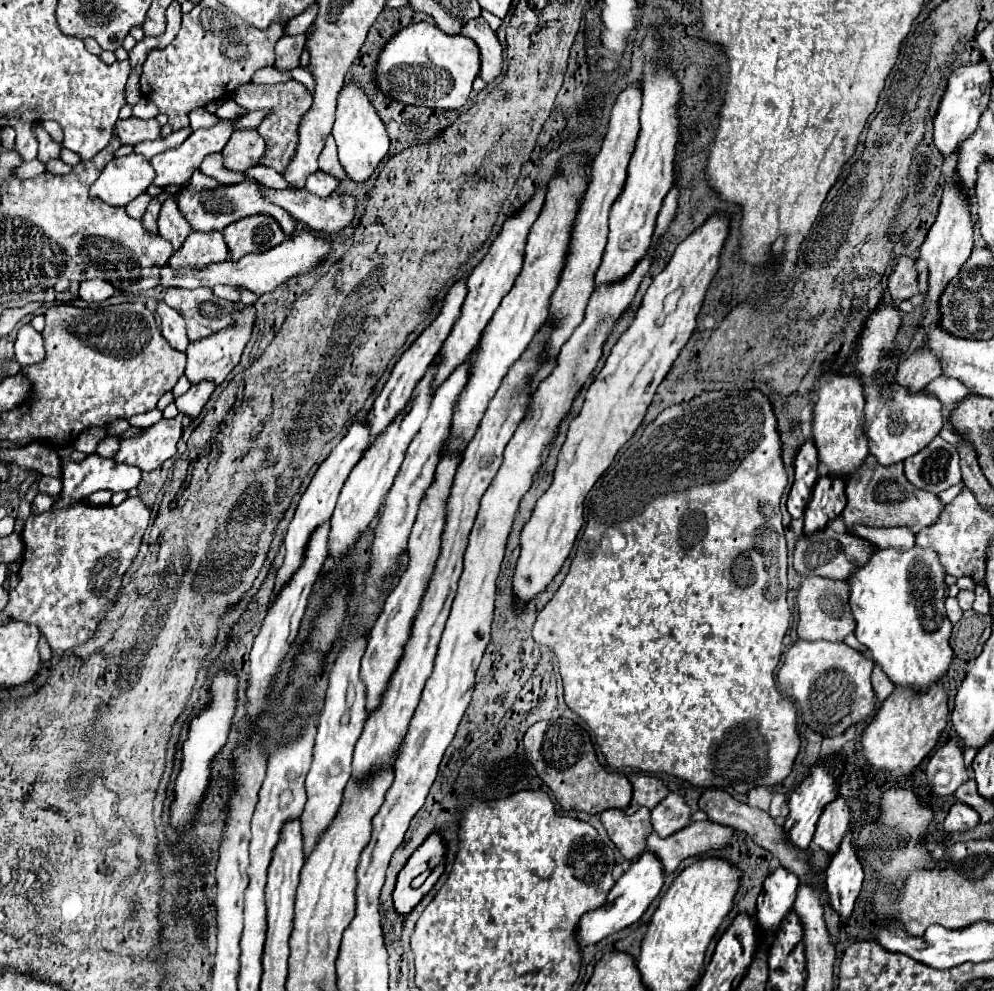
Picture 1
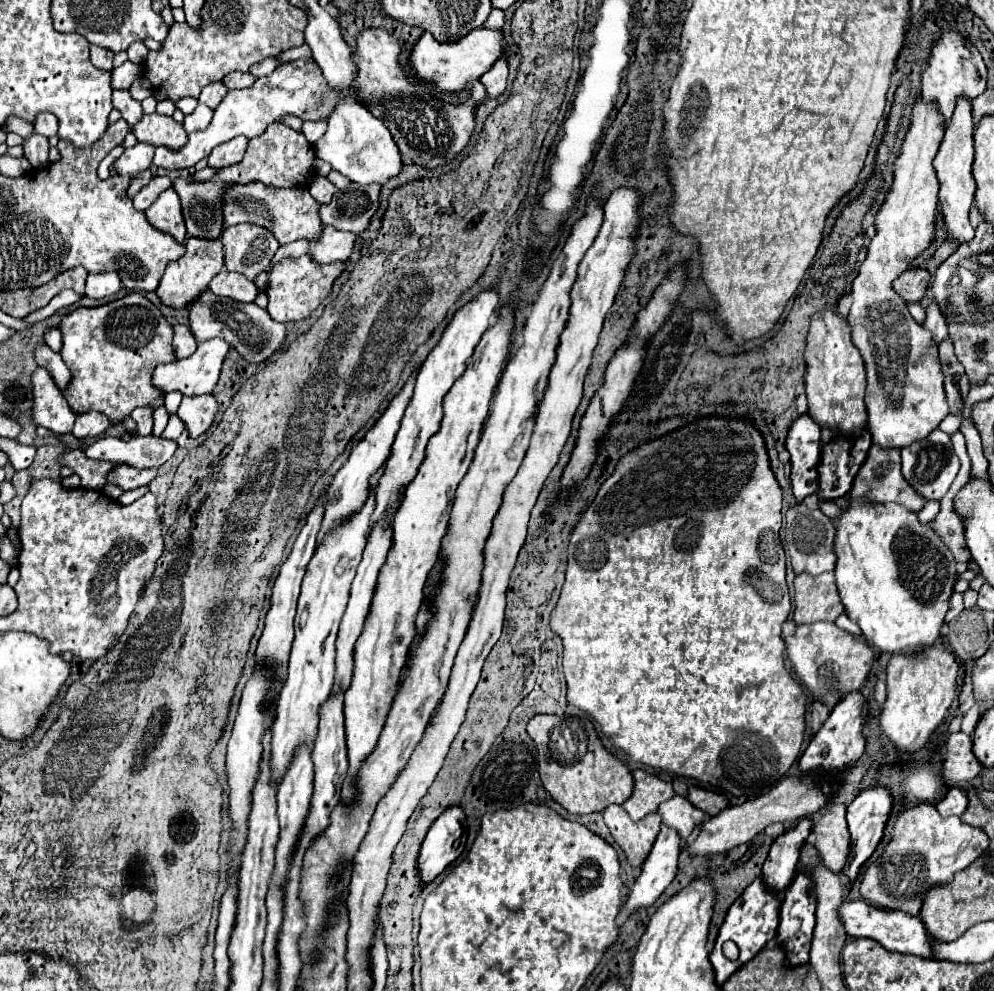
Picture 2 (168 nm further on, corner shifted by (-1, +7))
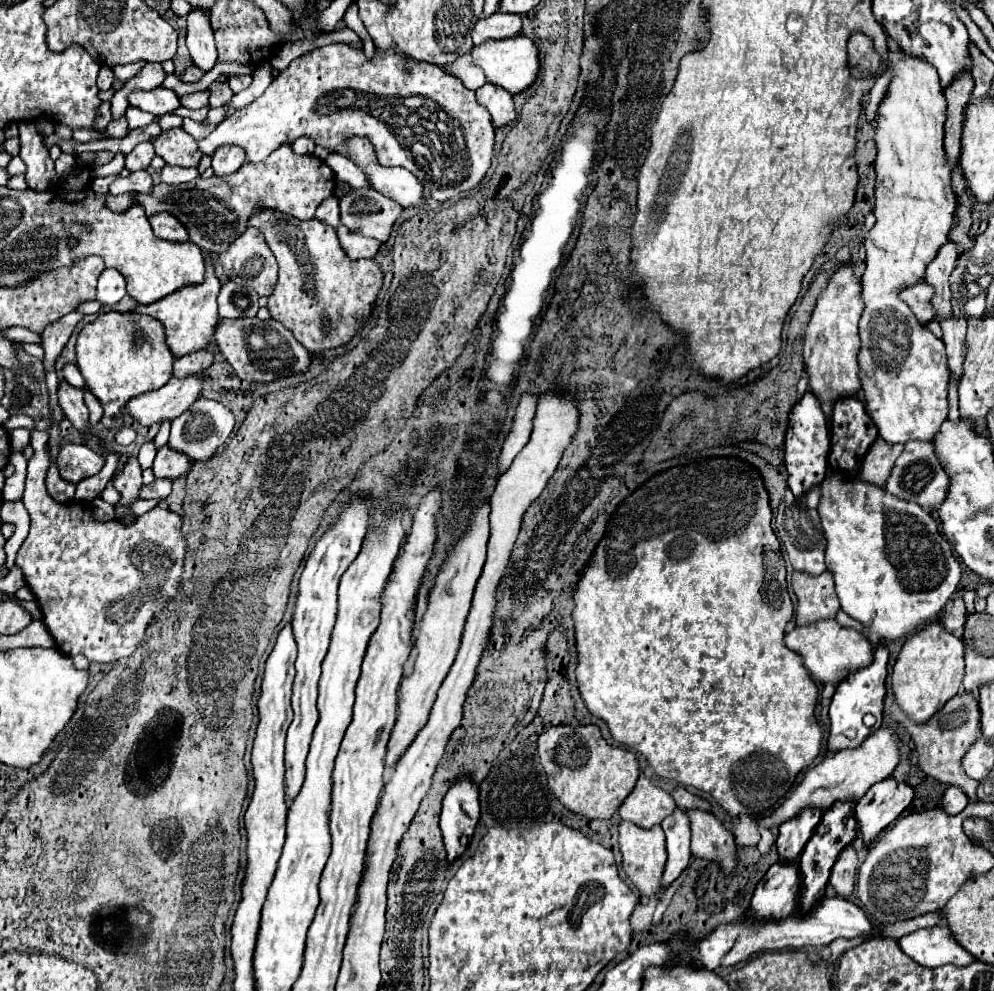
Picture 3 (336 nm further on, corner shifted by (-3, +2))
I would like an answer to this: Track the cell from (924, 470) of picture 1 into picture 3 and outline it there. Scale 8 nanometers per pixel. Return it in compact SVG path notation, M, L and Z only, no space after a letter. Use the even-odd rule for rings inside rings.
M911 440L905 444L903 454L895 460L895 464L891 468L885 490L891 492L893 496L917 502L923 508L931 508L931 510L935 510L943 502L943 496L947 496L947 474L943 472L943 466L939 464L939 460L931 448L931 442Z

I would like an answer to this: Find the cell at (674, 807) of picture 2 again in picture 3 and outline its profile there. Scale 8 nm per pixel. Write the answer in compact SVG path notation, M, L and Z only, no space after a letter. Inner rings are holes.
M689 810L691 818L691 852L697 858L719 864L725 876L731 876L737 868L737 844L735 836L709 812Z

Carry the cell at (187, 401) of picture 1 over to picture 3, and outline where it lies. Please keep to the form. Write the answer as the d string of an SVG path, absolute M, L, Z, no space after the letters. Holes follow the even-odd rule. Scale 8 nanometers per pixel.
M201 396L195 400L195 404L191 404L191 408L187 408L187 412L183 412L183 416L171 422L171 436L167 446L175 452L185 454L195 462L207 462L215 454L215 450L225 444L225 440L233 432L233 426L235 426L235 418L229 408L225 408L221 402Z

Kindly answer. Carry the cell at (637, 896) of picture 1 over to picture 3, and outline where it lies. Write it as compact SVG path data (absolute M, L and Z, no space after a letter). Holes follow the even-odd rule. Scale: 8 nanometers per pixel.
M675 810L671 816L667 816L661 822L661 826L667 836L667 854L669 854L665 874L663 874L663 886L669 886L687 868L691 858L689 816L685 810Z

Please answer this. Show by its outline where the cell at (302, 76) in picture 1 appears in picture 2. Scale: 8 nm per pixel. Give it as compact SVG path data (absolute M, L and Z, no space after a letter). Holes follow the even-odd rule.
M305 121L303 123L303 135L307 137L307 141L313 145L327 129L327 123L325 121Z

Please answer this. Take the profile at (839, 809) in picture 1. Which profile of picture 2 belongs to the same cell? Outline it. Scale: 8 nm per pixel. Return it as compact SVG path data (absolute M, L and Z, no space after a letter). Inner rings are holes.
M833 803L827 813L813 825L815 847L825 855L831 871L841 871L849 853L849 831L845 821L845 805Z

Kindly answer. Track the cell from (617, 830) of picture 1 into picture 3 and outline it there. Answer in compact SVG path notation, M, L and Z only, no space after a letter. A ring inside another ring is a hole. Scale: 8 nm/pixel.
M621 822L619 826L619 848L623 854L623 870L627 874L627 878L635 884L635 888L651 898L661 898L665 888L661 886L661 878L663 878L663 868L667 862L667 850L665 850L665 836L661 826L655 826L651 830L643 830L631 822Z

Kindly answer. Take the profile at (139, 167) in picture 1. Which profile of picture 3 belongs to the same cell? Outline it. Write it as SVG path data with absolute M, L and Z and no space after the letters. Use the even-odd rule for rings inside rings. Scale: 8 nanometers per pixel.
M143 142L139 144L135 150L131 150L131 154L125 156L125 168L129 172L137 172L137 170L145 170L149 166L149 162L155 156L155 148L151 142Z

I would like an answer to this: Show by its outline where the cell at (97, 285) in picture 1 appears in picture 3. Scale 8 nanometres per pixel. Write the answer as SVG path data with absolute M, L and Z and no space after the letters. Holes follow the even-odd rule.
M107 268L101 278L99 278L99 284L97 284L97 300L101 304L117 304L121 298L125 296L125 278L119 270L115 268Z

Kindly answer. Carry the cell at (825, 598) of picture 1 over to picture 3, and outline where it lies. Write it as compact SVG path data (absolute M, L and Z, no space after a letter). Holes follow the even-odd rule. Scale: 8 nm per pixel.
M825 570L819 576L805 572L793 572L793 592L797 596L797 624L805 626L823 618L835 618L839 606L833 590L833 574Z

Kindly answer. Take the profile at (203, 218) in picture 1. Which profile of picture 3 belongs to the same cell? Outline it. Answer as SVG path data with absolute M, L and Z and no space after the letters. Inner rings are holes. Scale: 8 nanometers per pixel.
M259 212L251 218L251 226L265 234L265 240L279 264L279 282L275 292L269 296L267 306L273 320L291 330L297 342L301 342L309 352L323 352L347 344L371 318L373 304L383 286L381 266L373 260L351 260L339 246L337 232L317 218L303 222L293 216L283 216L281 212Z

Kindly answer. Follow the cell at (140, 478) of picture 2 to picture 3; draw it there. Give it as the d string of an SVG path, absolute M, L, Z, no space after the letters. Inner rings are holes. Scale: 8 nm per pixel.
M155 480L149 486L141 488L141 498L155 498L155 500L165 500L171 494L171 482L169 480Z

